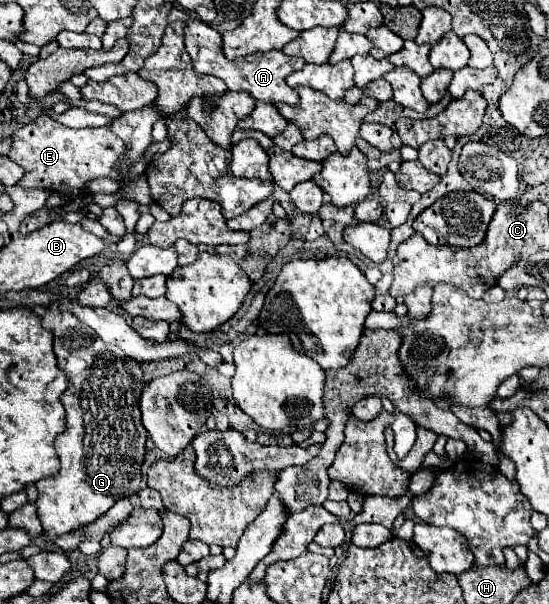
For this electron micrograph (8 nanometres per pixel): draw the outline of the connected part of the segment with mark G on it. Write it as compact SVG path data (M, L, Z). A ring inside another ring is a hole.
M56 302L48 306L48 314L42 318L42 324L46 330L54 334L54 352L58 358L58 366L70 378L70 388L62 394L68 430L56 438L60 472L52 478L44 478L36 482L38 488L36 508L42 524L40 540L54 542L62 534L88 526L90 522L100 518L106 510L110 510L120 498L126 498L140 490L142 486L140 466L144 460L144 444L148 434L142 428L138 416L138 396L142 392L140 364L136 360L130 360L128 356L122 356L120 348L104 344L102 338L90 326L82 324L72 312L58 310Z

